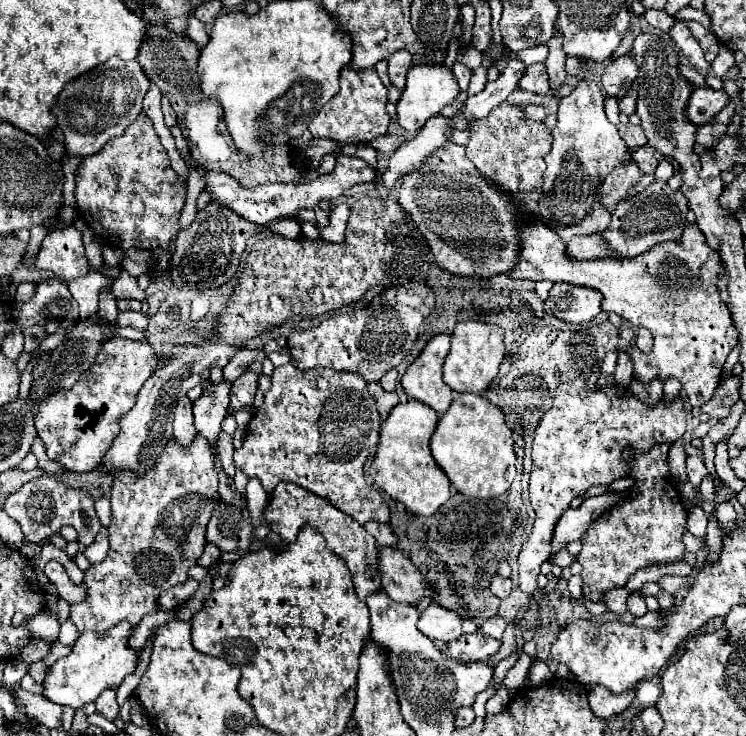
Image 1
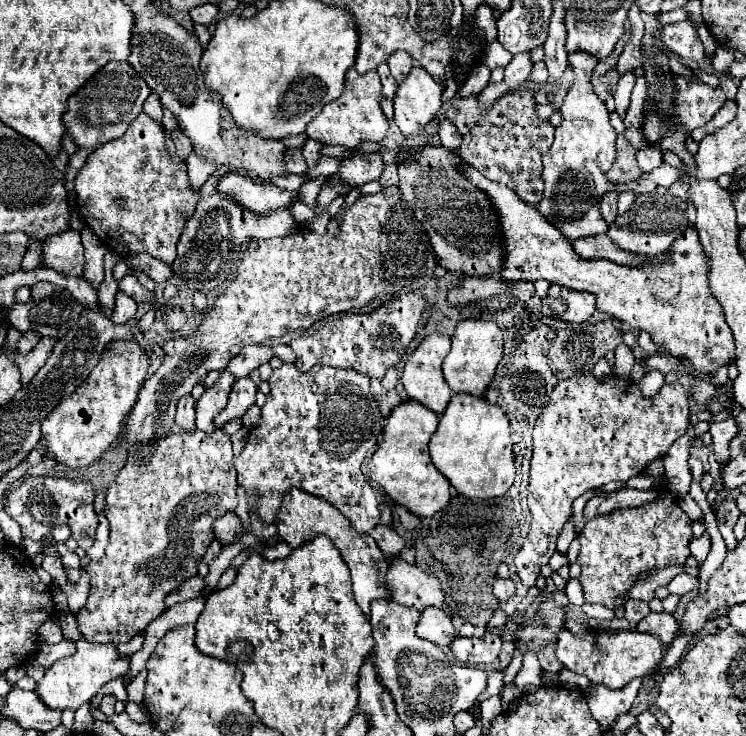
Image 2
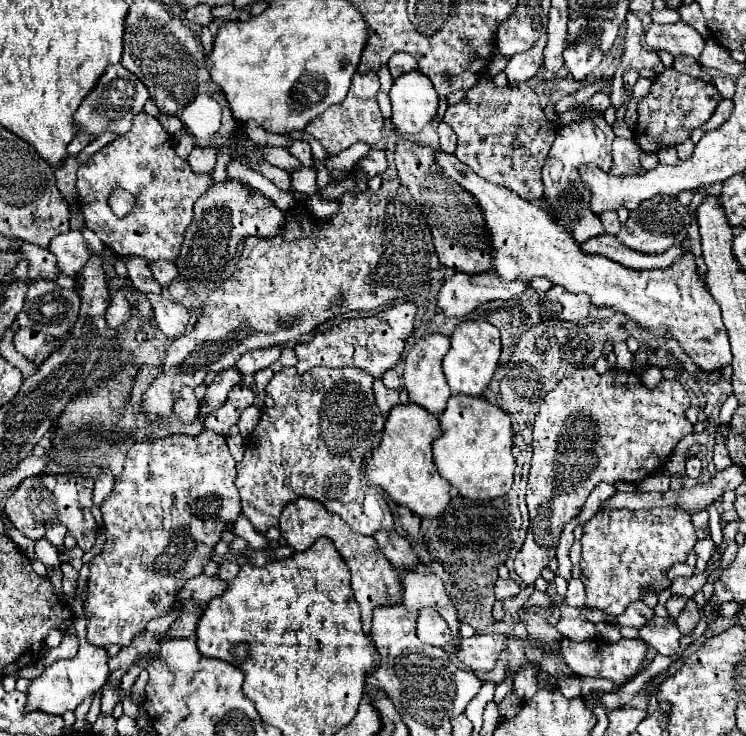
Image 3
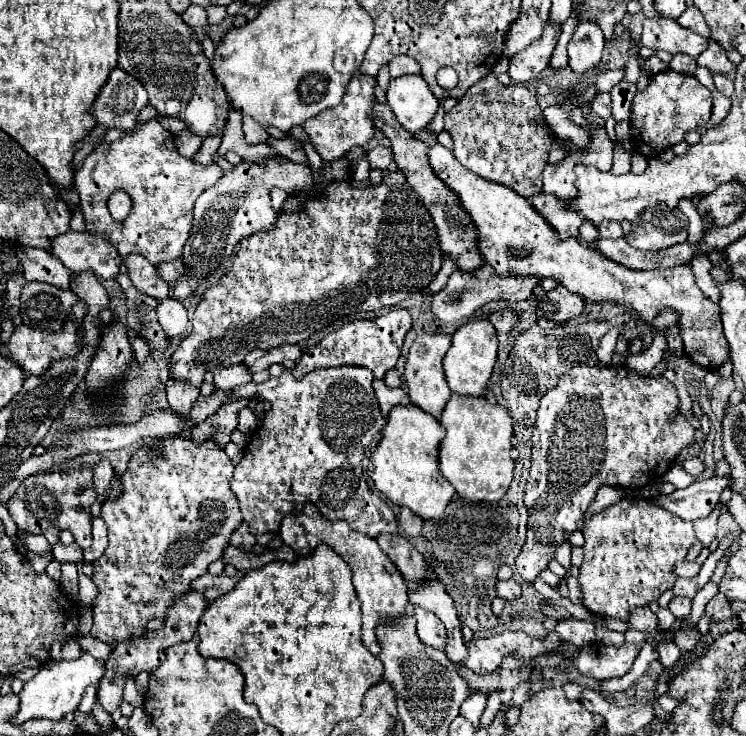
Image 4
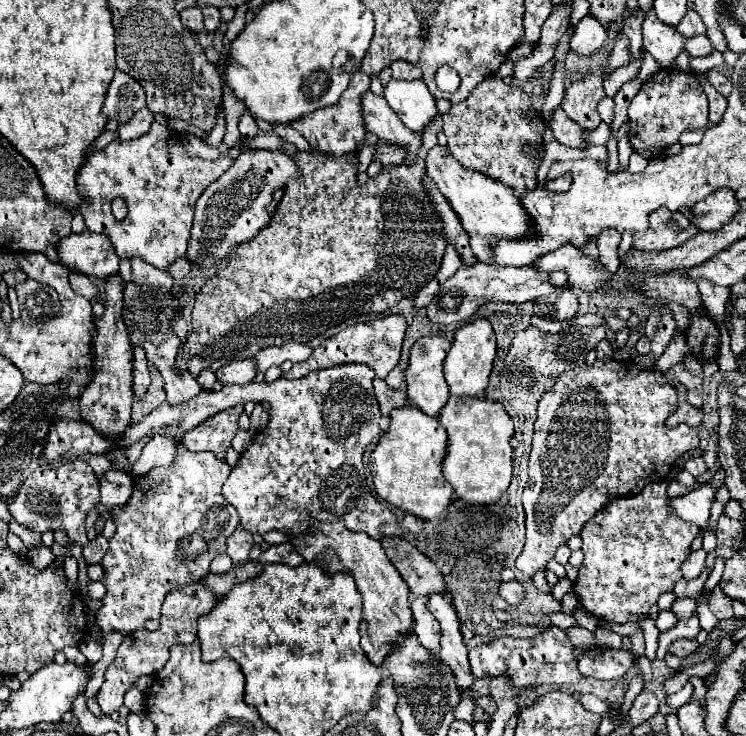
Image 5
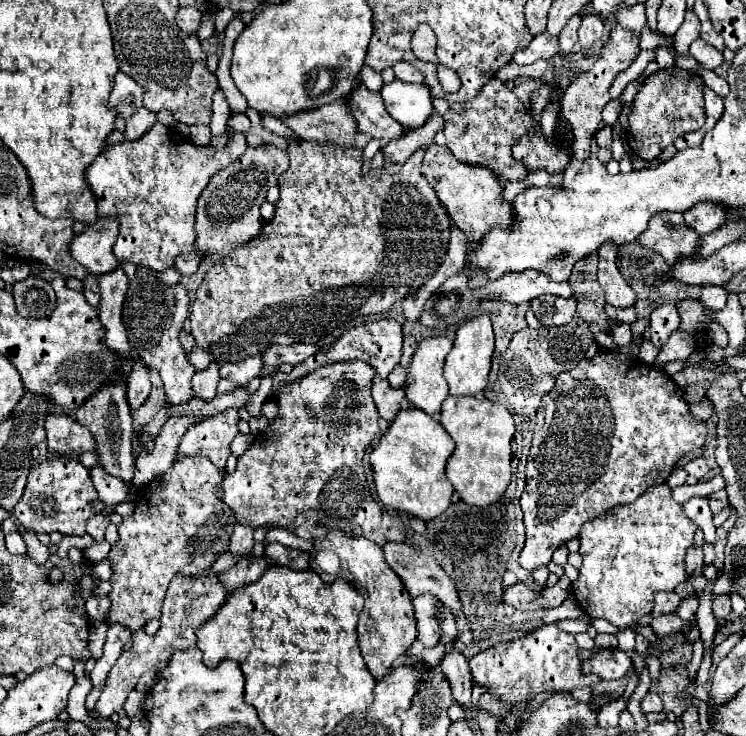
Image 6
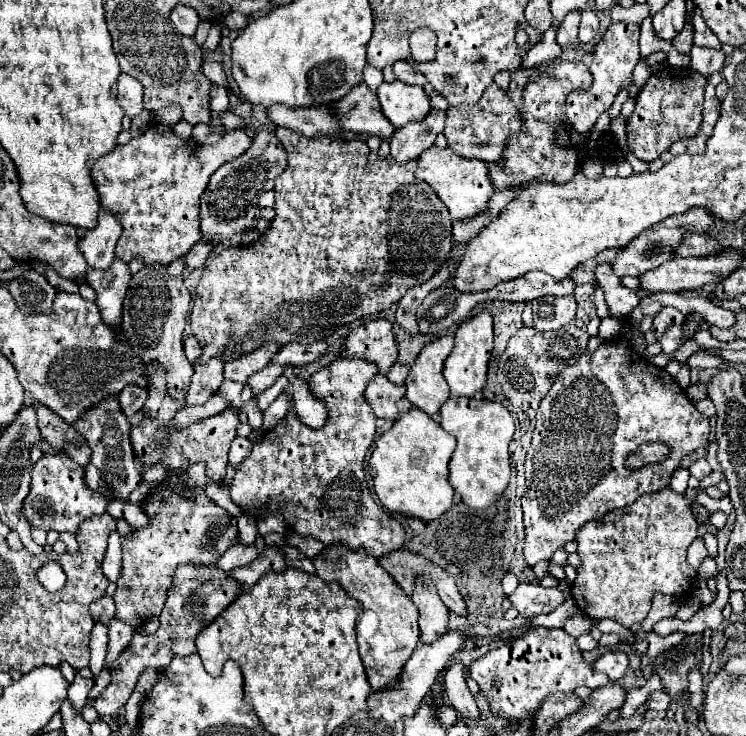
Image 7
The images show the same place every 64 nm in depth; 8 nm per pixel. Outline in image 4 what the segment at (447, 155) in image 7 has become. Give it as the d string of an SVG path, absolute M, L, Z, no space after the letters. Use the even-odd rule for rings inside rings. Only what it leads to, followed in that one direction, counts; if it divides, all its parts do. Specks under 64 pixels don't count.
M434 144L428 150L428 162L432 166L432 170L436 172L436 176L458 196L460 206L468 212L468 216L472 218L472 222L476 224L478 230L478 248L480 248L480 256L484 256L484 262L490 264L496 272L500 272L500 276L508 274L510 270L514 270L516 274L522 276L540 276L540 278L558 278L562 282L562 286L566 286L570 292L576 292L580 296L584 296L586 300L592 302L602 302L602 300L616 300L620 304L632 306L638 316L650 324L650 320L666 306L672 306L678 316L680 316L680 334L684 340L684 354L688 354L688 358L692 358L696 364L704 366L704 368L718 368L728 360L728 342L722 334L722 324L720 324L720 308L710 302L700 288L694 282L694 274L690 270L690 266L676 266L670 270L650 270L650 272L636 272L636 270L628 270L626 266L620 266L608 258L604 258L602 254L582 246L576 238L568 238L568 240L558 240L556 232L544 222L544 218L530 206L530 202L522 196L518 196L516 192L512 192L510 188L504 188L502 184L492 184L492 180L480 180L480 176L476 176L474 172L468 172L468 168L464 168L450 150L446 150L440 144ZM508 248L518 248L518 250L528 250L530 256L526 258L512 258L508 256Z

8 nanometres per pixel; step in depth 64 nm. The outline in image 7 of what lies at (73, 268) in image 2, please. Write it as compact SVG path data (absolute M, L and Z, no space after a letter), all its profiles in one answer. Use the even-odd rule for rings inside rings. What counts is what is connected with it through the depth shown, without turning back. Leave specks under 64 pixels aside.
M100 210L100 224L94 230L88 230L86 236L78 242L80 252L92 268L104 270L110 268L114 260L116 240L120 238L122 224L108 210Z

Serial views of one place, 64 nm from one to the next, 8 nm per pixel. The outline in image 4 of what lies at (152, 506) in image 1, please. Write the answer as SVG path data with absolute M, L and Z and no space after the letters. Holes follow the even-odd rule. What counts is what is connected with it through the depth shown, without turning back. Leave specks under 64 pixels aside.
M182 436L160 442L164 458L152 458L148 448L138 450L128 470L120 476L124 484L122 496L118 500L106 500L102 506L102 518L108 526L108 548L102 558L94 562L92 580L100 596L92 604L94 626L90 634L106 644L126 642L136 628L144 628L152 618L164 618L174 598L188 592L190 582L208 572L208 564L222 556L230 534L242 524L236 496L230 492L234 466L226 452L214 442L196 446Z

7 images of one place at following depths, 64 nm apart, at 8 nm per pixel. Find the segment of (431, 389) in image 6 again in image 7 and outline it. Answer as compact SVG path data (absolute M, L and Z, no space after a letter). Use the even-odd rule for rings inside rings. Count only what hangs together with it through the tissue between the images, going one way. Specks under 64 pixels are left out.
M442 336L426 344L404 382L406 398L430 416L438 414L440 406L450 398L450 390L442 376L442 368L452 348L454 336Z

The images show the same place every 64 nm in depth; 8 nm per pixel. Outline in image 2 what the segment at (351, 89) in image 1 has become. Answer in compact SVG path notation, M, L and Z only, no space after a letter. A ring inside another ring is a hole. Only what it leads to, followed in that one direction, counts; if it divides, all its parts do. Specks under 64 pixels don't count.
M354 68L346 74L346 88L338 100L332 100L306 128L308 138L332 144L332 146L346 146L346 148L356 148L360 142L380 142L384 140L388 132L388 118L384 116L380 108L380 100L384 98L382 86L378 72L366 72L358 74Z

